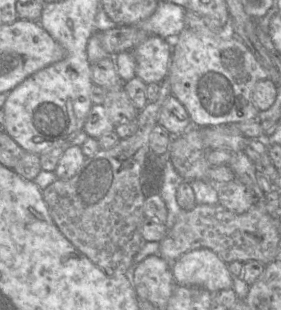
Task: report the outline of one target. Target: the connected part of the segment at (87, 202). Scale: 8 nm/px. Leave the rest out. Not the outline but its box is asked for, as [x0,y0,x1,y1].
[42,78,171,275]

